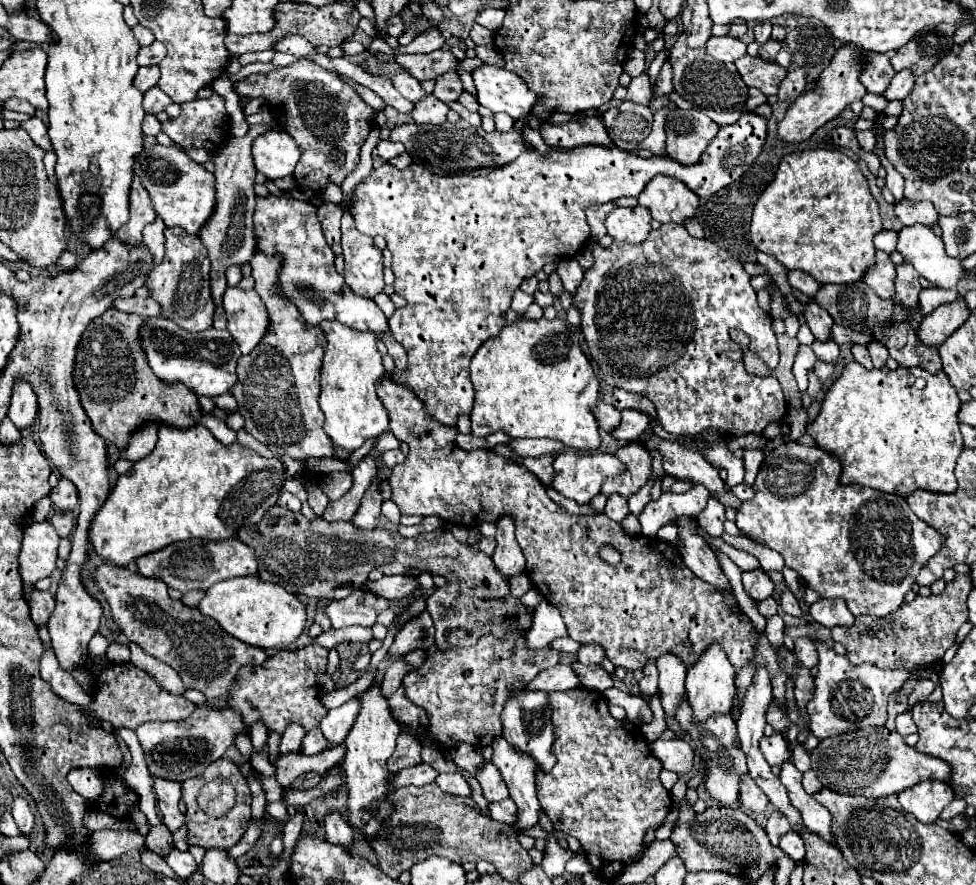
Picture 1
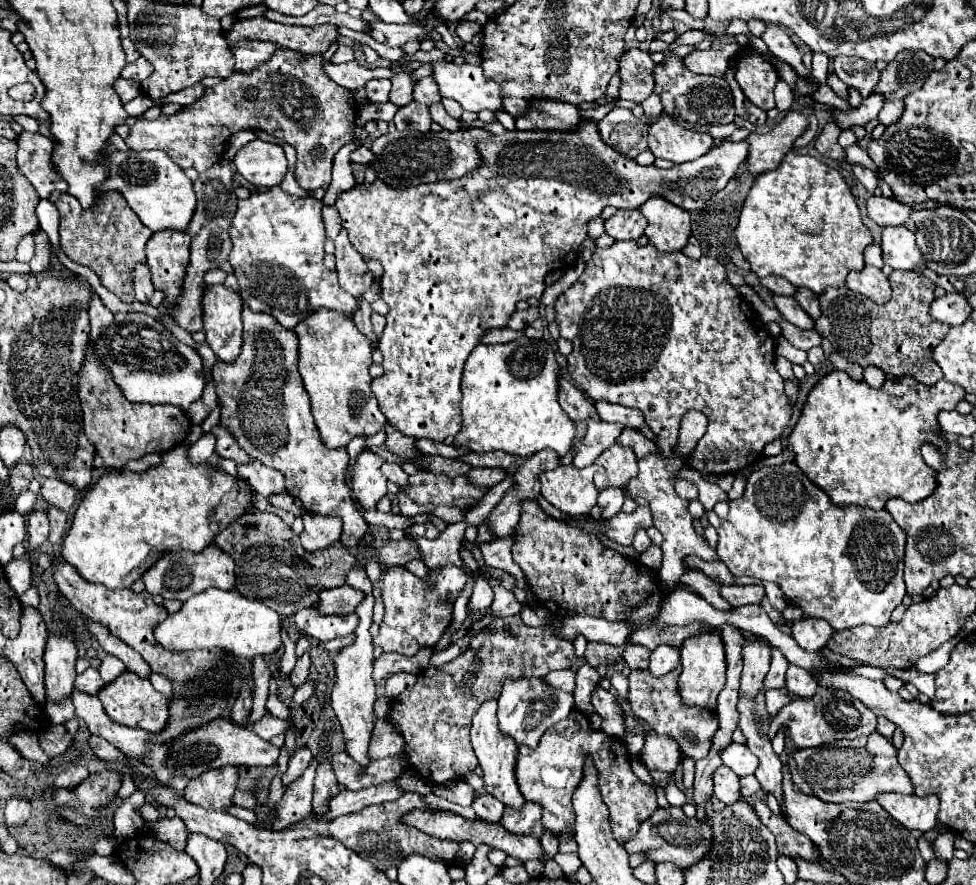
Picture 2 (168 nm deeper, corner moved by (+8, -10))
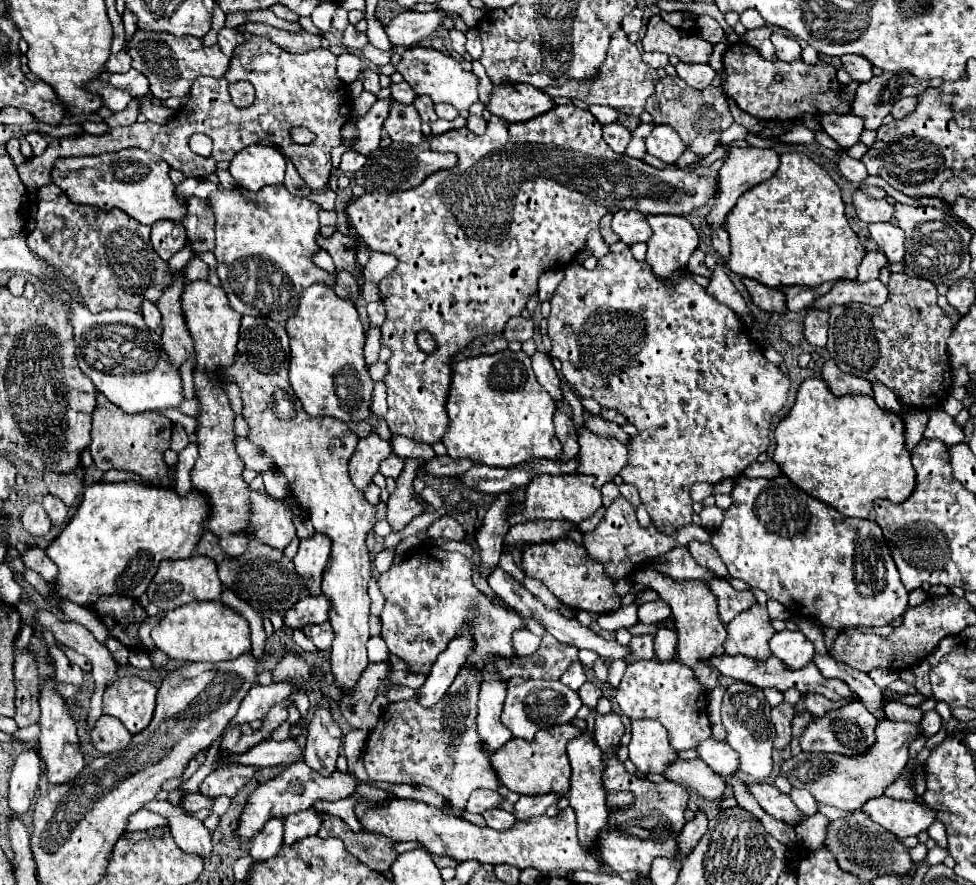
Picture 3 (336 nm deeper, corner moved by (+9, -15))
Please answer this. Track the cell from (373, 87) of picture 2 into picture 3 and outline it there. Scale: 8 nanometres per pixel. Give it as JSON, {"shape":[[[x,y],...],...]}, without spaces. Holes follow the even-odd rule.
{"shape":[[[369,68],[363,70],[363,88],[373,92],[373,94],[377,94],[381,90],[381,86],[379,86],[379,74],[369,70]]]}

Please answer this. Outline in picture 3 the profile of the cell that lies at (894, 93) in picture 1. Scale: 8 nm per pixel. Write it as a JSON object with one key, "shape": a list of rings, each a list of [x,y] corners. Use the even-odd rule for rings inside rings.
{"shape":[[[823,114],[821,126],[843,150],[849,150],[853,144],[857,144],[859,136],[863,132],[861,118],[855,116],[855,114],[847,114],[847,116]]]}

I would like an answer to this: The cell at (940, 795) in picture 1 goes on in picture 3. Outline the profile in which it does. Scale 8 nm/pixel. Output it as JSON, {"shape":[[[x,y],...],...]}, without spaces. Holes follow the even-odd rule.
{"shape":[[[887,796],[871,798],[863,810],[873,822],[881,824],[885,830],[899,838],[917,836],[921,830],[927,830],[937,816],[937,812],[923,802],[895,800]]]}

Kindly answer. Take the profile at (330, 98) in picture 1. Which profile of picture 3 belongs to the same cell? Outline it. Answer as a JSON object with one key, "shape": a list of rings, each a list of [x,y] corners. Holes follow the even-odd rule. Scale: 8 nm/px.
{"shape":[[[247,36],[245,44],[239,44],[233,50],[233,58],[229,62],[229,72],[221,78],[201,76],[193,82],[191,96],[187,104],[177,110],[177,114],[165,122],[145,122],[131,124],[125,128],[109,128],[103,136],[79,134],[75,138],[59,138],[53,140],[45,154],[33,158],[31,162],[23,162],[17,166],[17,174],[25,184],[27,192],[37,192],[41,186],[51,184],[51,170],[57,158],[63,156],[95,156],[105,152],[117,152],[121,148],[137,146],[145,152],[161,156],[171,168],[183,172],[187,178],[205,178],[213,174],[219,160],[233,160],[233,156],[253,142],[269,140],[281,148],[281,152],[291,158],[299,176],[311,190],[323,190],[331,172],[331,148],[341,140],[341,126],[351,118],[351,98],[345,84],[335,74],[337,56],[327,48],[317,48],[305,54],[289,54],[273,44],[269,38]],[[249,80],[255,86],[255,102],[243,110],[233,106],[231,96],[227,92],[229,82]],[[295,126],[305,126],[315,132],[315,142],[311,144],[295,144],[289,136],[289,130]],[[201,132],[209,134],[213,140],[211,158],[203,158],[189,148],[189,136]]]}

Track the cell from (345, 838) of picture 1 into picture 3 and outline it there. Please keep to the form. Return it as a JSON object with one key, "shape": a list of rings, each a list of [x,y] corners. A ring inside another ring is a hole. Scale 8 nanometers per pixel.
{"shape":[[[321,700],[307,724],[305,762],[319,774],[329,776],[335,772],[335,762],[341,748],[341,728],[333,720],[329,700]]]}

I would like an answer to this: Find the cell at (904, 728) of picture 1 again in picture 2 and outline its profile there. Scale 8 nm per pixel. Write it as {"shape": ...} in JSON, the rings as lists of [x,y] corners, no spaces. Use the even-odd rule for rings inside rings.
{"shape":[[[878,717],[878,729],[876,729],[882,737],[886,737],[888,741],[892,741],[892,737],[894,737],[894,731],[896,731],[896,725],[894,723],[890,723],[888,719],[882,719],[882,717]]]}

